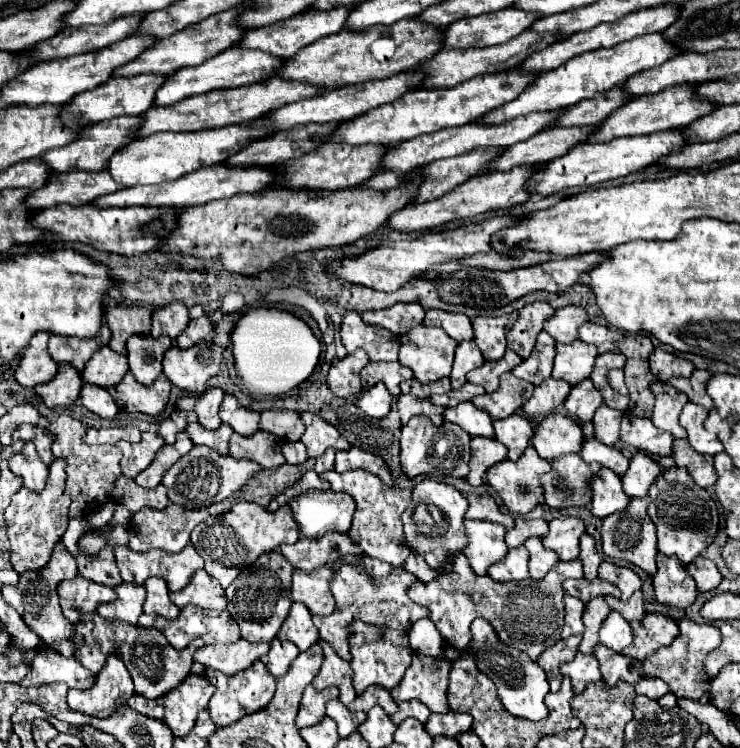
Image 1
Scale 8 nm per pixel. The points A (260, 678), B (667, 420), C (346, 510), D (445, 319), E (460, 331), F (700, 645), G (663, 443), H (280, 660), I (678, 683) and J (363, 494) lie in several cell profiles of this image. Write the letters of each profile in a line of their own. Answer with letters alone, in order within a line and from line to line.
A
B
C
D E
F I
G
H
J

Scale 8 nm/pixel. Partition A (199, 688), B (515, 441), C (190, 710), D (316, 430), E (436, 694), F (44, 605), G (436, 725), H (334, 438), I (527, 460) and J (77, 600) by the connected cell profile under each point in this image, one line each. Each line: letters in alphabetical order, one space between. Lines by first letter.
A C
B
D H
E
F
G
I
J

